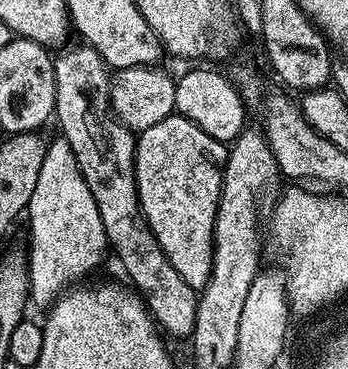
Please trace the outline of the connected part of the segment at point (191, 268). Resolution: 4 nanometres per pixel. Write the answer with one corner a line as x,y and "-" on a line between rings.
175,113
164,118
157,125
152,125
149,129
136,135
134,173
136,174
140,212
143,213
148,228
156,235
156,244
160,246
162,253
166,253
170,265
174,265
174,269
178,269
182,281
186,281
186,285
190,285
198,293
204,290
212,272
212,234
214,233
214,225
216,224
216,203
220,199
220,190
222,189
222,181
224,180
224,162
226,160
228,160
228,147
225,144
218,142
214,137
210,137
210,133
202,133
202,129
194,125
193,122

